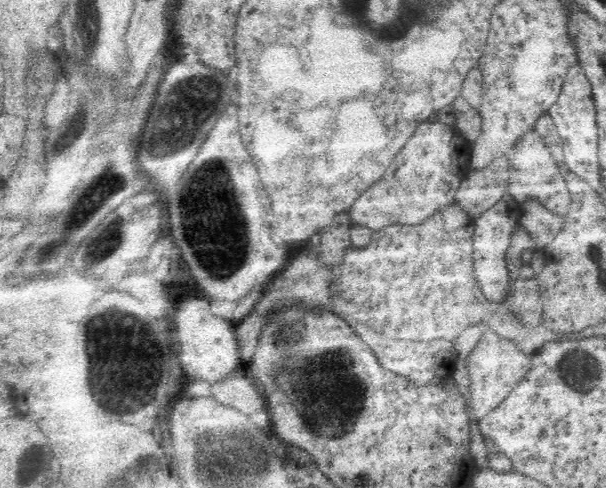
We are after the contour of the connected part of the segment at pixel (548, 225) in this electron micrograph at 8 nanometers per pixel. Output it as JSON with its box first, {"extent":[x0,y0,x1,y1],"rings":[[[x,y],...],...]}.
{"extent":[519,199,565,252],"rings":[[[529,199],[520,203],[522,214],[519,224],[529,231],[535,241],[532,252],[544,249],[563,228],[565,216],[547,210],[537,199]]]}

